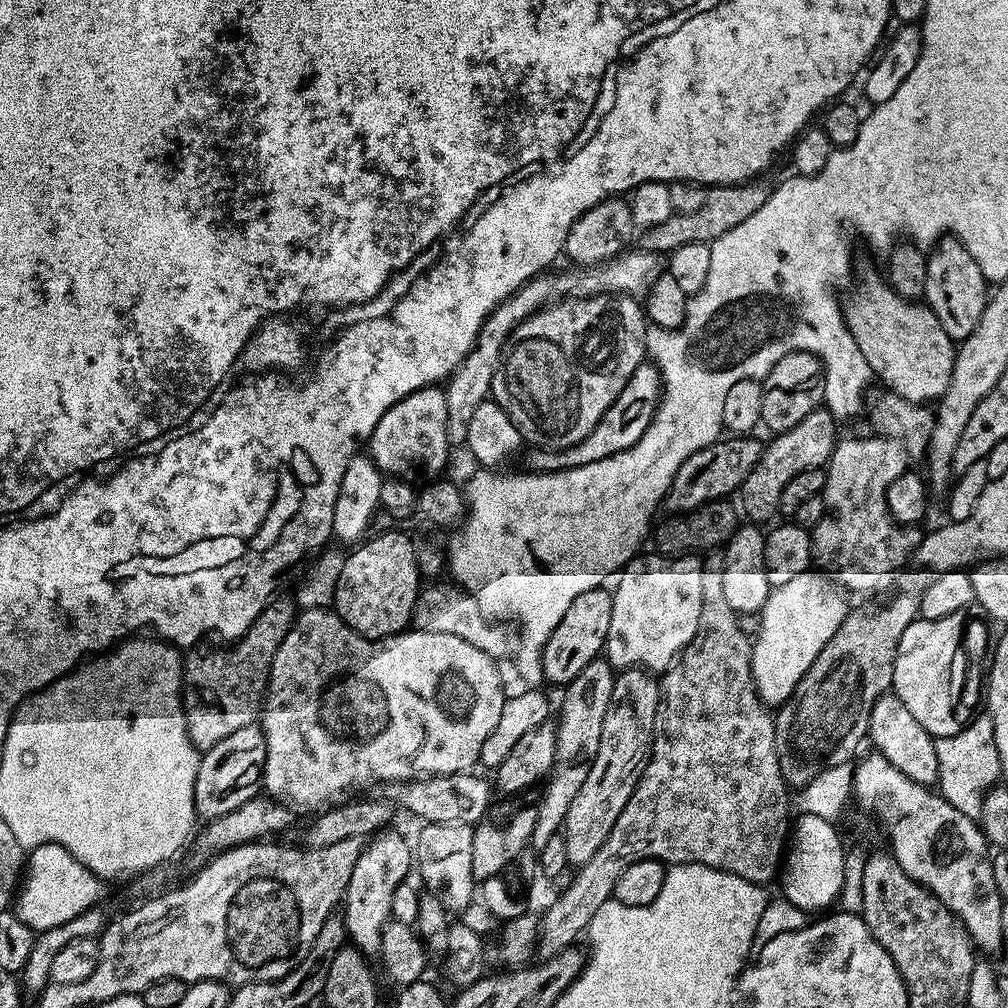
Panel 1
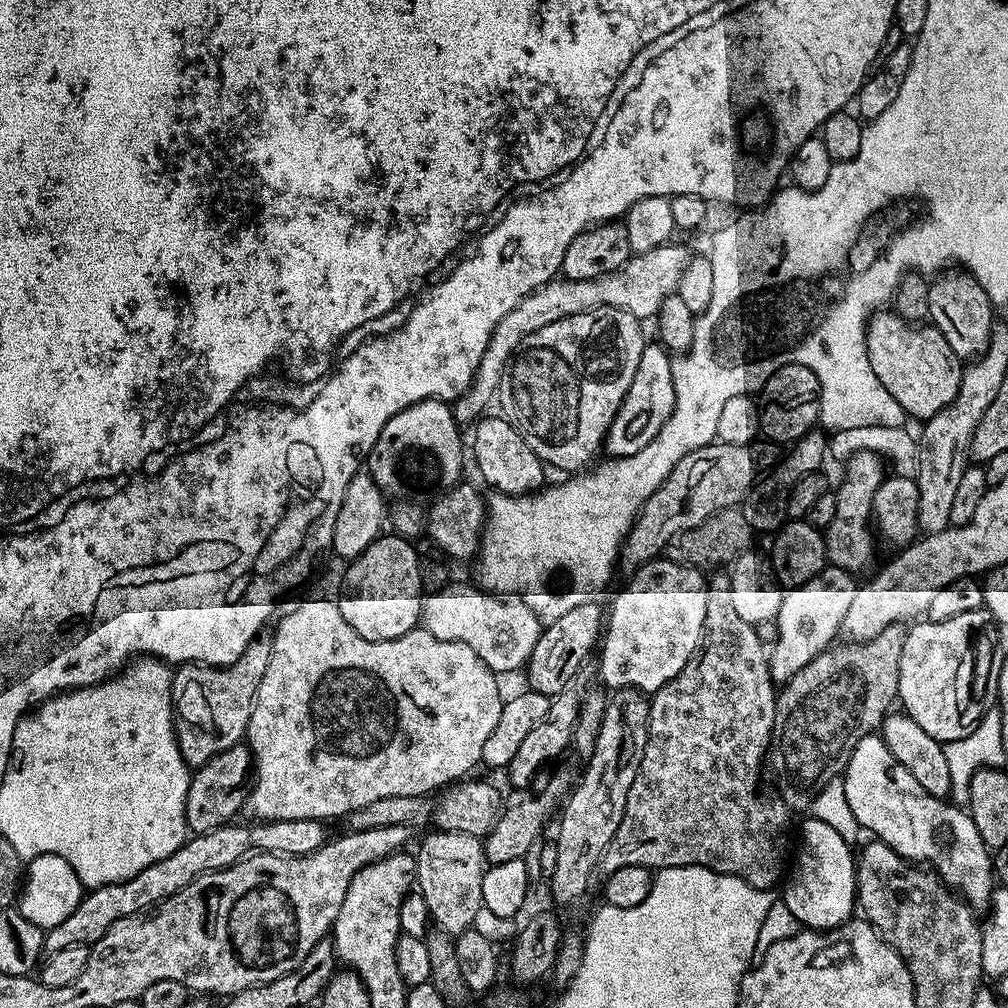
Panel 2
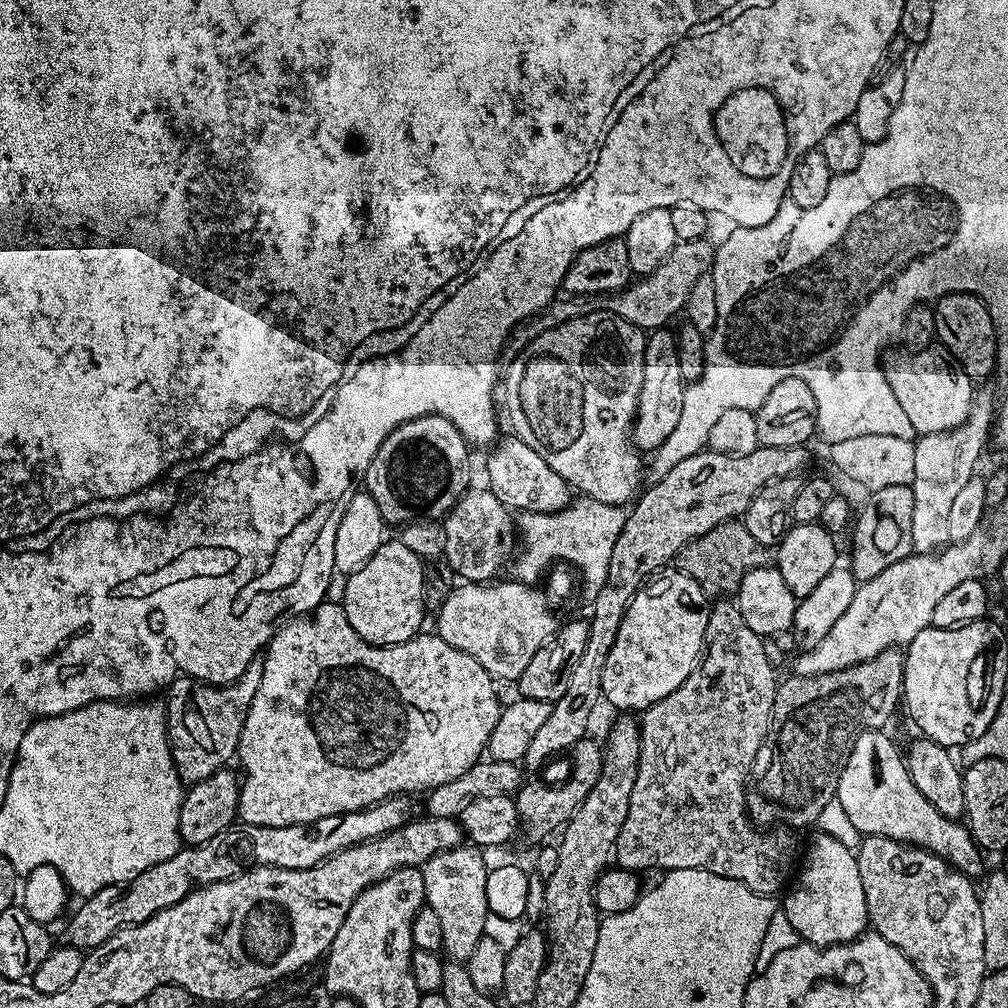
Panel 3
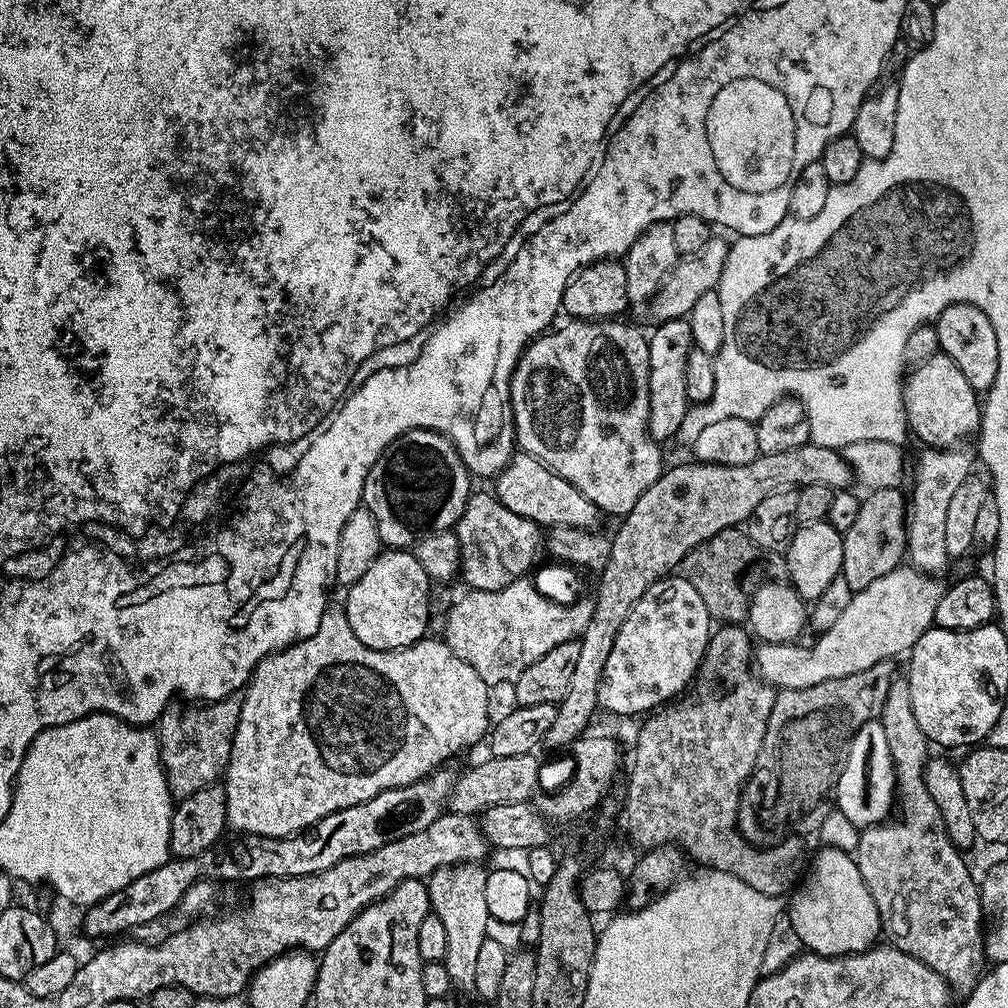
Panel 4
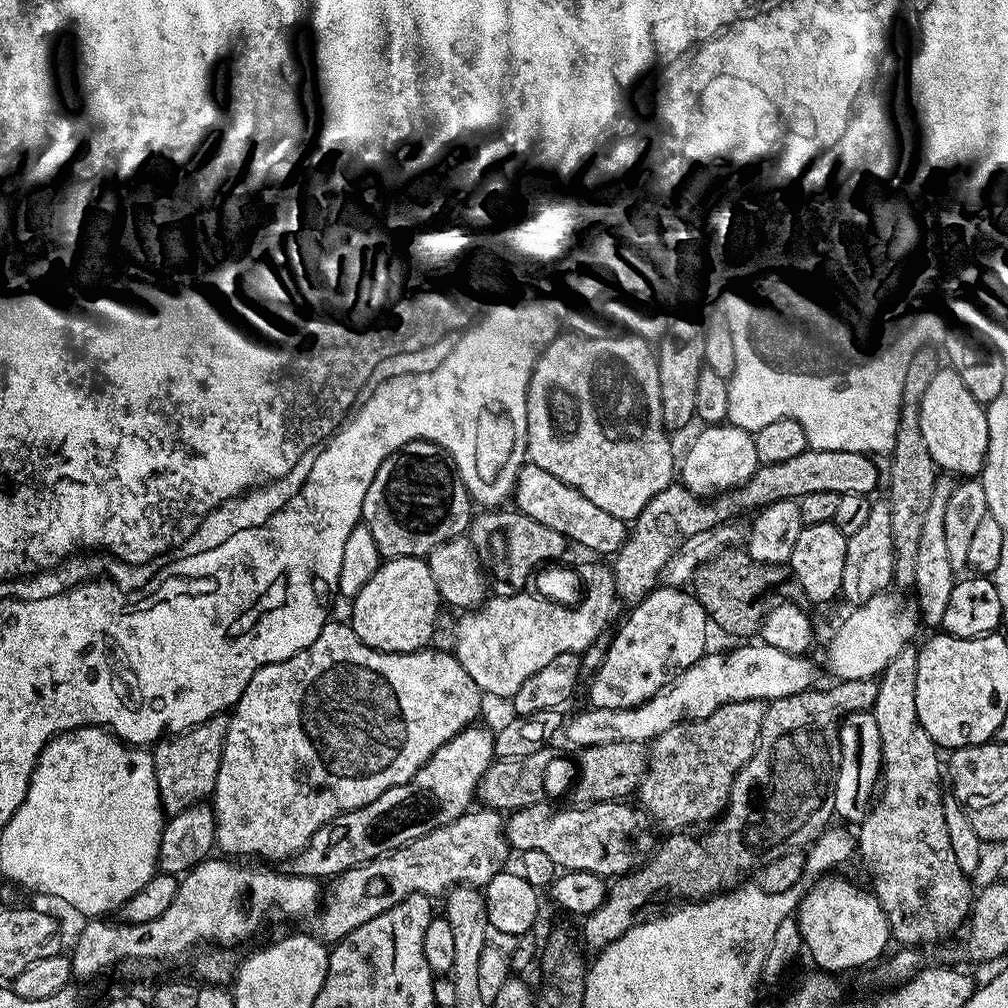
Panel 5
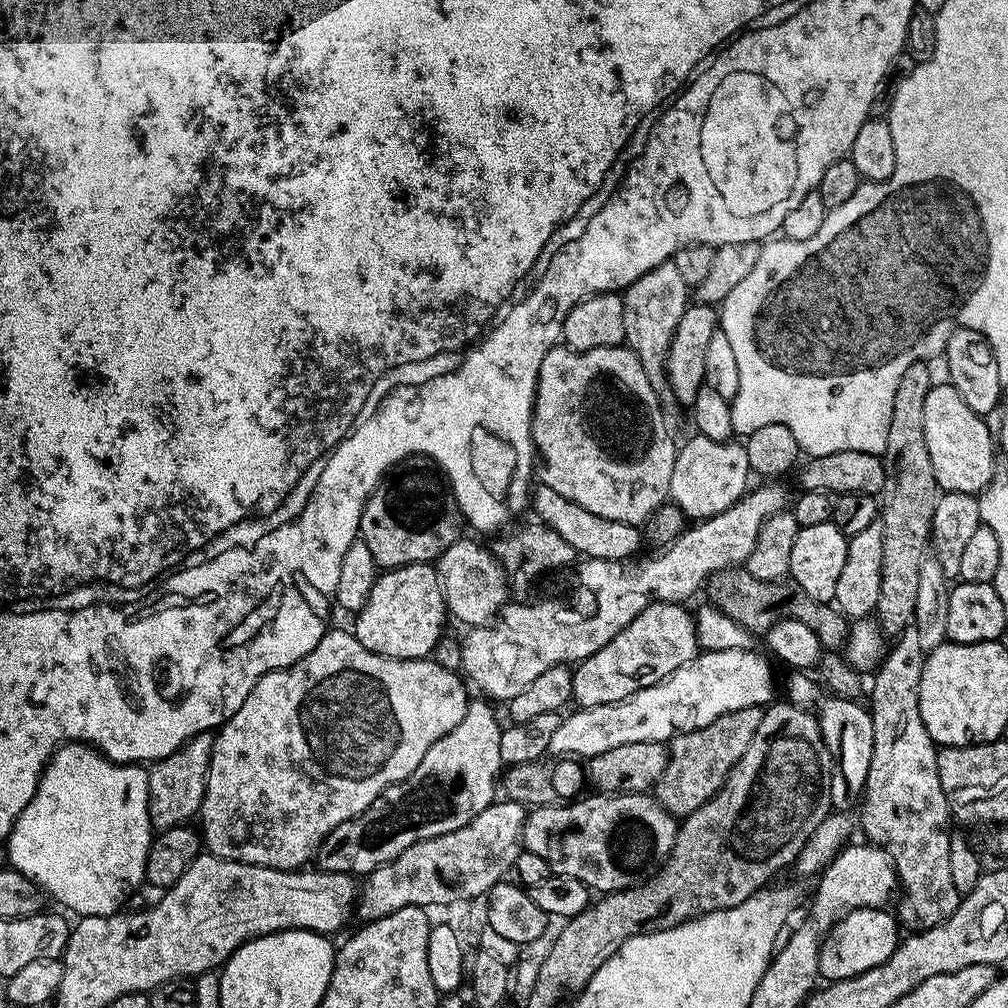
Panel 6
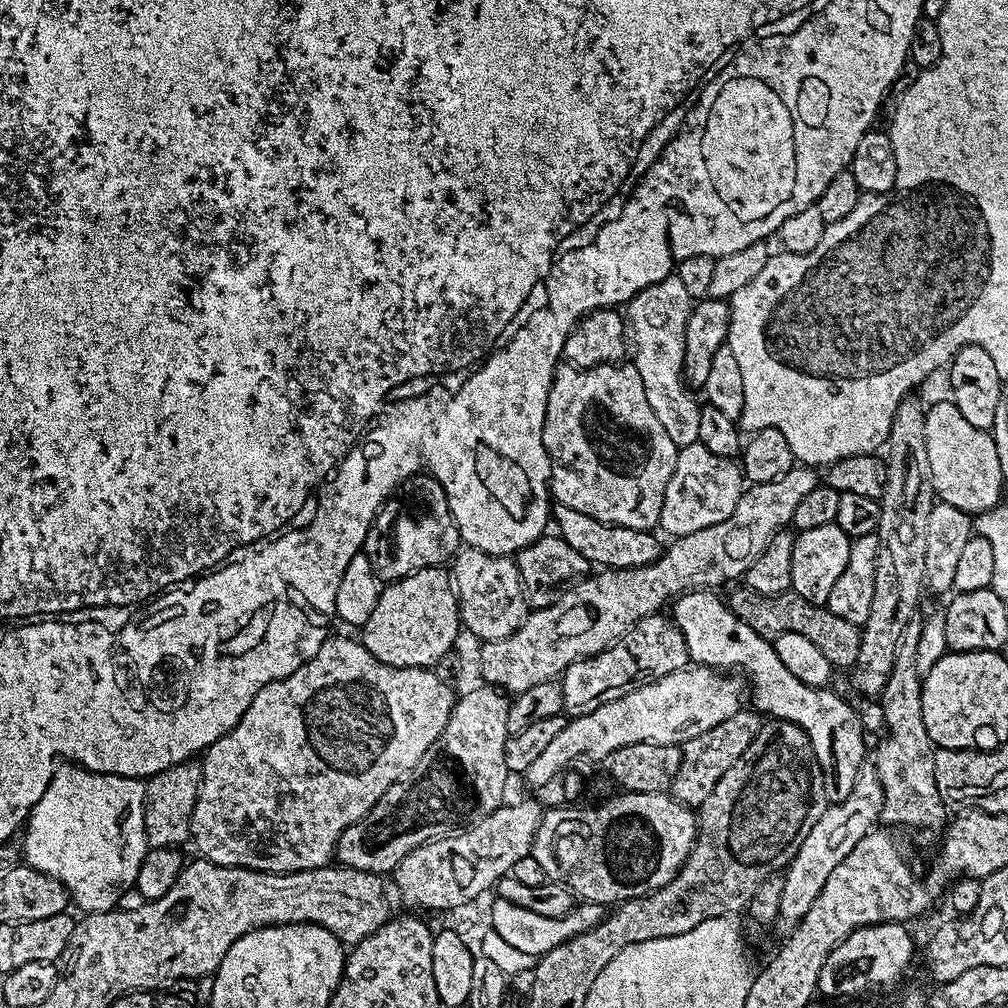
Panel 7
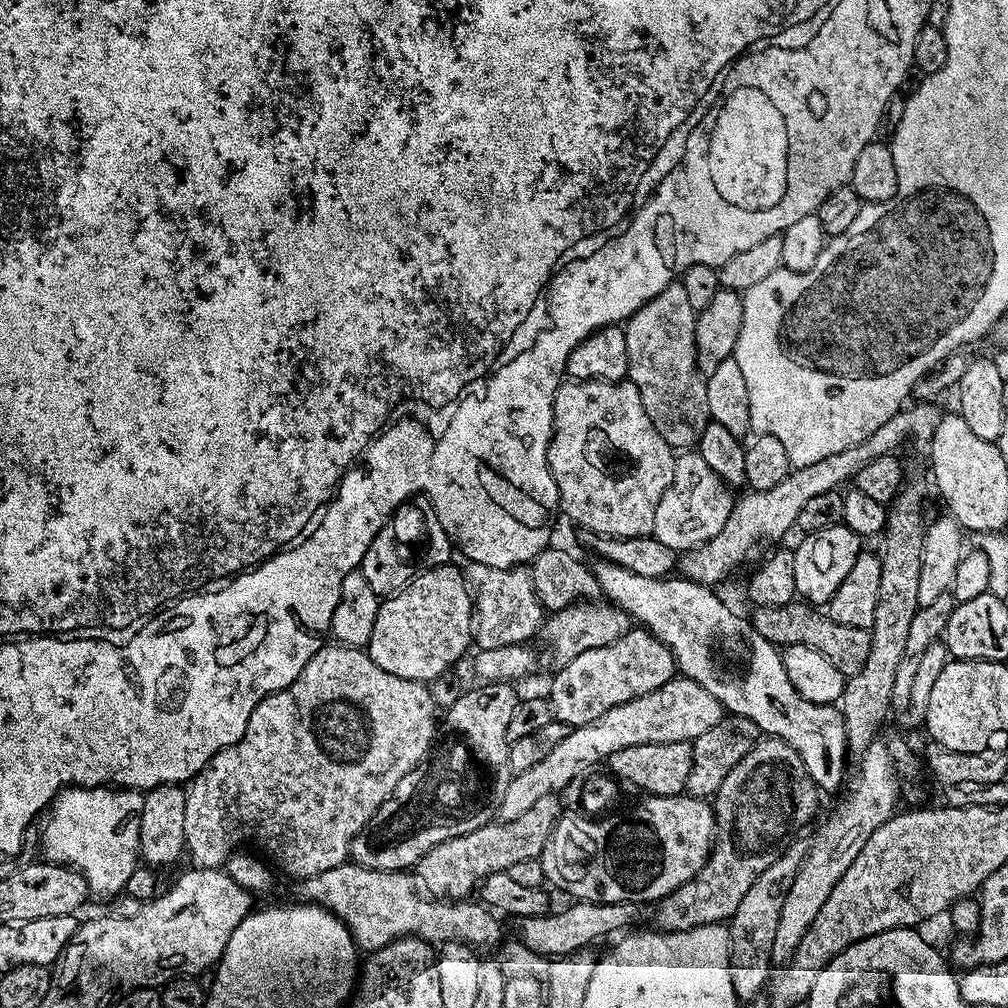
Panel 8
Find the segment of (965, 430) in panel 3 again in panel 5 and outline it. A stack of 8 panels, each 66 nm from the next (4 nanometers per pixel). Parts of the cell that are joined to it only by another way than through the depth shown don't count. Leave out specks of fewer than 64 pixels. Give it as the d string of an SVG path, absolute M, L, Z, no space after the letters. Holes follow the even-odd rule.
M940 478L935 481L932 501L924 514L921 538L918 541L918 552L914 563L915 607L918 609L918 620L928 630L936 630L943 625L946 605L950 602L950 590L954 583L954 570L950 566L950 554L946 550L946 502L950 498L954 484L951 479Z

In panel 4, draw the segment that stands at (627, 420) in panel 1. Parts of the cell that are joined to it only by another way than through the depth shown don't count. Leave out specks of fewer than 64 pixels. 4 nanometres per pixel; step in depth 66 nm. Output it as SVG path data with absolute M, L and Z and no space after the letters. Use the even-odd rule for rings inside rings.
M687 318L661 320L648 336L650 350L650 414L648 432L657 442L665 442L679 433L682 418L686 418L690 401L686 394L686 358L693 348L692 327Z

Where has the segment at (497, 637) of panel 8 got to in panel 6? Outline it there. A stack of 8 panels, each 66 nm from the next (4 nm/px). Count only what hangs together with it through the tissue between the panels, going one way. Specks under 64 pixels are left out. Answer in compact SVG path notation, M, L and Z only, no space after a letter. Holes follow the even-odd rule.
M456 540L454 546L441 554L436 569L443 586L449 615L466 624L468 628L484 627L492 623L499 615L500 609L509 601L508 573L491 551L485 545L483 548L476 540Z

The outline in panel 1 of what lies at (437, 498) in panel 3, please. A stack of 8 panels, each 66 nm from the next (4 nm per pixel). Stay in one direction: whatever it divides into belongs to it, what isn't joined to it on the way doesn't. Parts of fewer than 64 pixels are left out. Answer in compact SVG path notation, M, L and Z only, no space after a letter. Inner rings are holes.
M433 386L431 388L419 388L414 390L414 394L406 394L382 418L378 418L378 426L374 426L372 437L368 439L366 445L367 455L381 470L385 477L397 480L407 480L409 482L432 482L445 475L444 467L448 464L448 415L446 414L446 394L444 388Z

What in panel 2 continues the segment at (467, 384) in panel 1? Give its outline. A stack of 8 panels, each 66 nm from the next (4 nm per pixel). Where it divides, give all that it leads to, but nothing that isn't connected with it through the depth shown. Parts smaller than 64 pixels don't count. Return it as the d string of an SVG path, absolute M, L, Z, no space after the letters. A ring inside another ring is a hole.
M669 242L649 252L637 252L621 268L598 278L551 280L522 298L522 302L518 302L518 306L514 306L514 310L510 310L510 314L506 314L502 322L494 326L471 386L451 405L456 423L461 426L475 425L489 411L488 403L497 399L500 382L506 375L512 353L520 345L522 338L542 330L542 326L550 326L550 322L558 322L562 318L570 318L574 314L582 314L595 308L626 310L641 322L647 321L647 316L648 319L655 317L663 308L666 298L670 298L679 289L680 279L690 259L690 252L676 243Z

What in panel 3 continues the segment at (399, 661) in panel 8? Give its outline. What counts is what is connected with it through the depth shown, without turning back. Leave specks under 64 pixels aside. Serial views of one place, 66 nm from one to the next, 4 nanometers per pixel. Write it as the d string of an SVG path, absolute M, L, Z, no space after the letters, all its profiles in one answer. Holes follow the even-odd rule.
M399 538L389 539L354 574L343 581L344 613L354 630L367 644L385 648L401 644L420 632L420 623L426 615L422 602L422 580L425 561L414 550L409 550Z

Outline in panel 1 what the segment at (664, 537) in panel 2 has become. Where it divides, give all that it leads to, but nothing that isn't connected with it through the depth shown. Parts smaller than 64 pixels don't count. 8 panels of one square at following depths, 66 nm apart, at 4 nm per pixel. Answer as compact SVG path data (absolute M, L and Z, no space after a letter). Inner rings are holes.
M732 438L729 444L717 442L690 454L672 480L666 497L666 508L672 514L687 514L701 508L703 504L724 500L731 492L733 495L744 484L750 470L755 468L760 455L764 453L764 444L752 439L756 438Z

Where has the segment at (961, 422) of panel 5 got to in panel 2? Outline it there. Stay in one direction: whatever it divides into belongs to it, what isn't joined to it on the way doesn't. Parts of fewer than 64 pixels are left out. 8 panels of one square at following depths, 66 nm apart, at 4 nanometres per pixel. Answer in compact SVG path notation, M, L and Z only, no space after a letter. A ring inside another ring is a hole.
M881 310L868 322L866 350L870 370L909 417L917 416L917 421L923 422L954 402L964 368L935 326L913 326L895 311Z

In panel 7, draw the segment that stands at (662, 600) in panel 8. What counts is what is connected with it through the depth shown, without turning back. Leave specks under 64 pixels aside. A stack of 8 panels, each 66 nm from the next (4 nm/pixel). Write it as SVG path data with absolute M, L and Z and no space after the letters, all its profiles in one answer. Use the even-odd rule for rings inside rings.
M712 590L687 592L671 605L670 616L686 642L689 661L696 666L717 670L728 670L731 664L737 664L748 675L755 711L773 720L796 724L807 734L824 775L829 805L842 803L850 790L854 790L854 778L858 778L860 765L866 760L866 731L858 714L851 709L847 699L831 687L815 688L806 686L806 682L798 682L798 678L786 670L782 658L778 658L775 643L750 630L750 626L735 616L727 603L716 595Z

